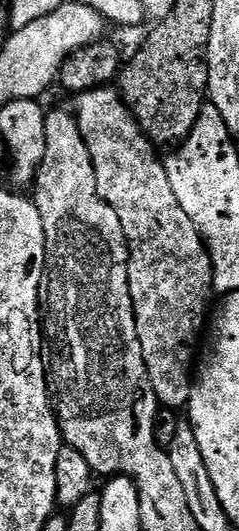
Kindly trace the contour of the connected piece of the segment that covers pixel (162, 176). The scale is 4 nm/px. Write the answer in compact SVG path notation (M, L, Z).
M99 88L77 95L73 101L72 113L78 120L78 127L92 156L96 188L112 212L120 216L126 245L133 255L129 264L129 291L132 292L137 336L140 338L141 351L144 352L148 376L154 380L155 394L165 409L185 409L192 392L191 376L196 366L196 346L198 344L199 347L200 334L202 332L203 335L205 331L212 310L212 296L216 292L210 252L188 212L180 208L176 192L172 192L172 180L168 180L165 161L161 157L158 159L159 151L138 127L138 121L122 101L121 93L114 88Z

